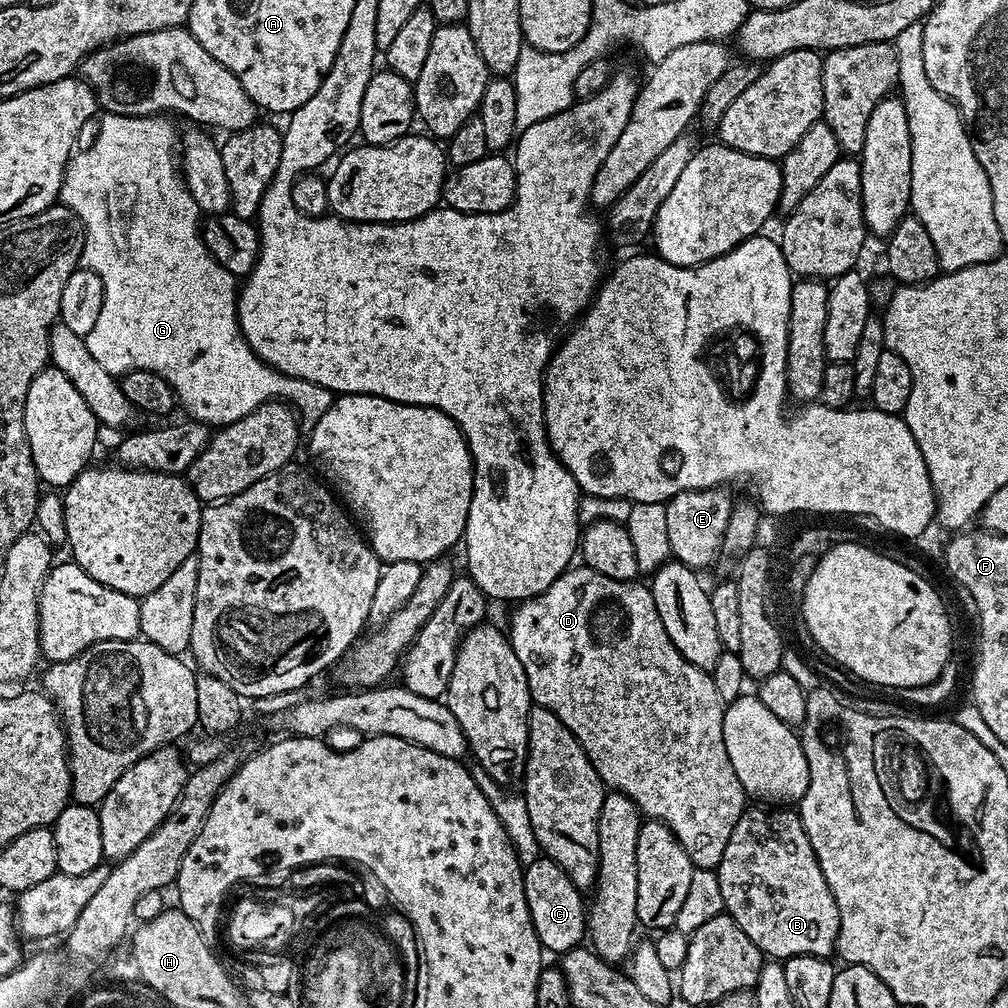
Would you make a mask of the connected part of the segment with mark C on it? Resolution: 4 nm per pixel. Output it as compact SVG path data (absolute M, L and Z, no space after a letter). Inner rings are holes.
M547 858L535 860L524 868L524 889L526 906L530 910L541 949L545 953L563 954L581 947L586 936L586 900L580 897L583 896L581 889L570 882L566 870Z

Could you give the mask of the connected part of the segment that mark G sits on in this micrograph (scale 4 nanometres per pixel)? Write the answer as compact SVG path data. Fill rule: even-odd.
M104 114L99 117L100 129L96 132L96 137L92 140L89 148L81 147L79 151L73 155L68 162L68 169L64 171L64 181L60 187L59 203L65 208L72 211L73 217L77 221L84 223L84 232L88 235L88 241L84 244L84 249L80 252L80 264L88 268L97 275L100 283L104 287L104 300L101 302L101 313L98 314L98 320L94 323L94 328L90 330L86 337L86 343L90 354L94 354L94 358L98 358L98 362L102 362L102 366L106 372L113 374L127 374L132 369L140 369L142 371L156 372L165 382L169 384L172 391L175 392L175 399L180 404L184 403L186 407L192 411L191 419L196 422L203 422L205 425L223 426L233 424L235 420L241 420L246 414L250 414L262 404L269 402L291 402L298 409L301 417L309 416L309 421L315 422L319 420L320 415L327 410L329 404L333 403L333 393L327 388L319 388L316 384L311 384L309 380L294 380L290 376L284 376L275 368L271 368L264 361L259 360L254 354L254 350L248 345L242 331L242 320L238 315L238 288L236 292L237 277L230 274L230 270L226 270L219 264L210 254L210 250L204 244L202 235L202 213L200 208L194 202L194 198L190 194L190 190L185 186L182 179L181 169L178 167L178 132L176 136L176 128L168 121L168 118L129 118L127 116L114 116ZM133 184L136 187L136 209L130 212L136 224L130 228L130 235L133 236L132 252L136 256L140 256L140 264L127 264L124 256L120 253L120 248L114 241L108 237L108 231L112 228L112 220L108 217L108 208L104 203L108 200L111 192L116 192L119 188L128 188Z

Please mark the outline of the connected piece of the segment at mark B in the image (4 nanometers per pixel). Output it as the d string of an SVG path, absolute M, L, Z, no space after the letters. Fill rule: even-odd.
M764 806L745 807L744 813L738 818L734 826L734 834L730 834L730 842L726 842L726 850L722 854L722 862L719 868L715 869L718 882L721 884L722 902L724 903L723 911L742 926L746 938L758 946L765 957L775 958L783 962L789 956L823 956L831 957L836 952L836 939L840 930L840 911L838 902L834 902L834 894L830 892L830 886L826 884L826 878L822 874L822 866L818 866L818 858L814 854L814 846L810 846L810 838L806 838L806 830L802 826L799 815L792 812L767 812Z

